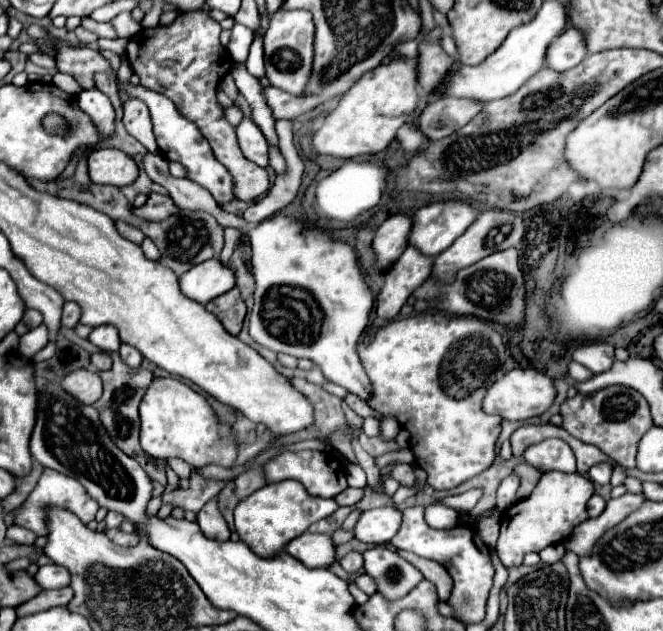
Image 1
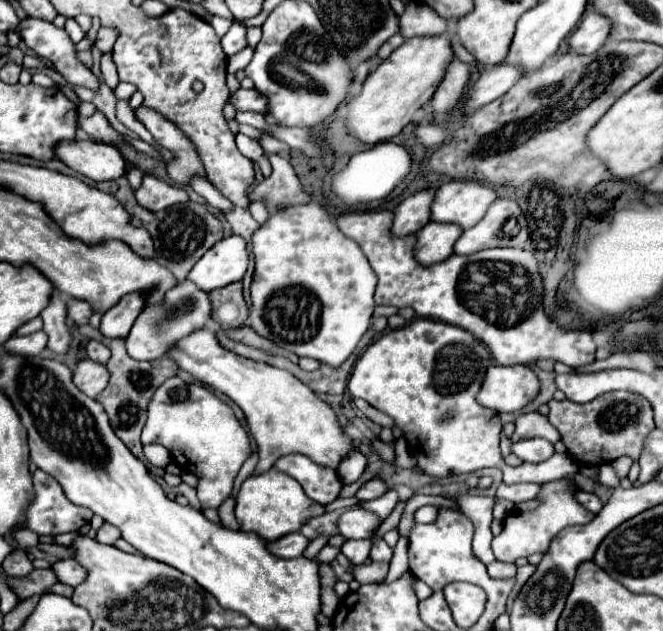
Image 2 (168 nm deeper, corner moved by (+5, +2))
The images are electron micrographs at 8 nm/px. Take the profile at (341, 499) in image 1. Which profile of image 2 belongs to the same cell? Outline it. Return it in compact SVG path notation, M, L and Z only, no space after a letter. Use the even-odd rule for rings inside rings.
M375 478L375 480L369 480L367 484L361 486L361 490L357 492L357 498L359 498L359 500L375 500L375 498L383 496L387 490L389 490L387 482Z

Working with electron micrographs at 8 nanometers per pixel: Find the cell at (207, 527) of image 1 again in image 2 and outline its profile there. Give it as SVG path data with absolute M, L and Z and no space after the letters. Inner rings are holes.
M177 376L157 388L149 404L141 442L165 446L181 470L197 474L197 498L201 508L219 508L229 498L237 472L251 456L249 436L231 406L221 402L205 384L187 384Z

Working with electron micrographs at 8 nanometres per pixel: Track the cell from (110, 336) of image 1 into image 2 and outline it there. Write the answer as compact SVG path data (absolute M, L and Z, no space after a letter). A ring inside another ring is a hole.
M143 292L123 296L111 310L107 310L103 314L101 328L99 328L101 334L109 336L109 338L125 338L143 308L145 308Z

